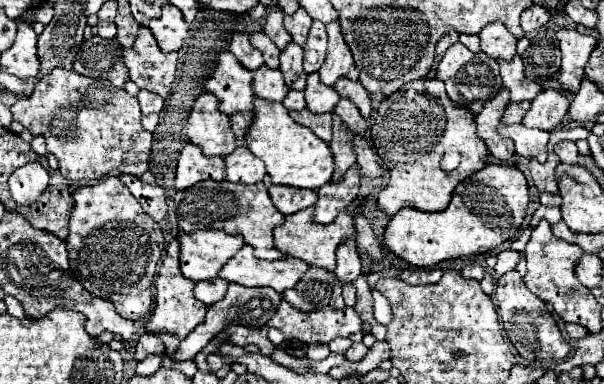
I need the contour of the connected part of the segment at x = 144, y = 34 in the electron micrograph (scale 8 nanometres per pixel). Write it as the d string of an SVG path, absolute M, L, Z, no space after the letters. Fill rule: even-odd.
M142 27L138 31L134 45L130 49L124 49L124 63L130 71L130 79L140 89L148 89L152 93L158 93L162 99L166 99L170 95L170 87L172 87L172 83L176 79L176 71L178 71L178 51L176 53L162 53L148 27Z

